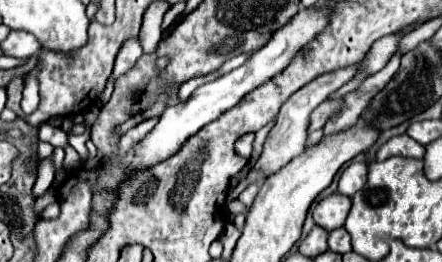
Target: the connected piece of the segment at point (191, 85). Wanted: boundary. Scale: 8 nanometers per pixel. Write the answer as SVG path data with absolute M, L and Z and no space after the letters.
M206 75L206 77L198 77L198 79L192 79L192 81L184 83L184 85L180 87L180 99L186 101L186 99L194 93L194 89L198 89L200 85L204 85L204 83L208 83L208 81L210 81L210 79L208 79L208 75Z

